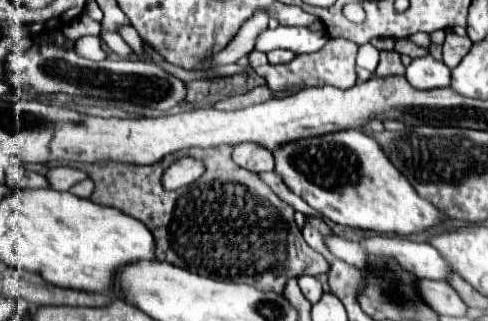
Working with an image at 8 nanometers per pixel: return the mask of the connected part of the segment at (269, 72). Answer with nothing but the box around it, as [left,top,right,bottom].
[257,39,359,89]

